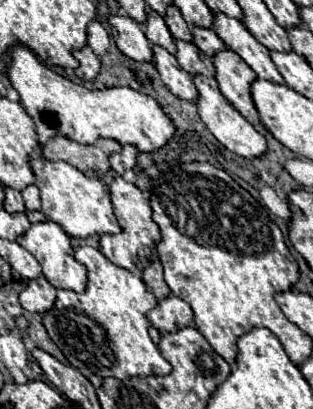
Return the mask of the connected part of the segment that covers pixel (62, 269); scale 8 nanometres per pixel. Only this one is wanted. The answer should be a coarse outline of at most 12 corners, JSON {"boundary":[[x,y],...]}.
{"boundary":[[53,221],[33,223],[17,243],[57,289],[85,291],[87,269]]}

